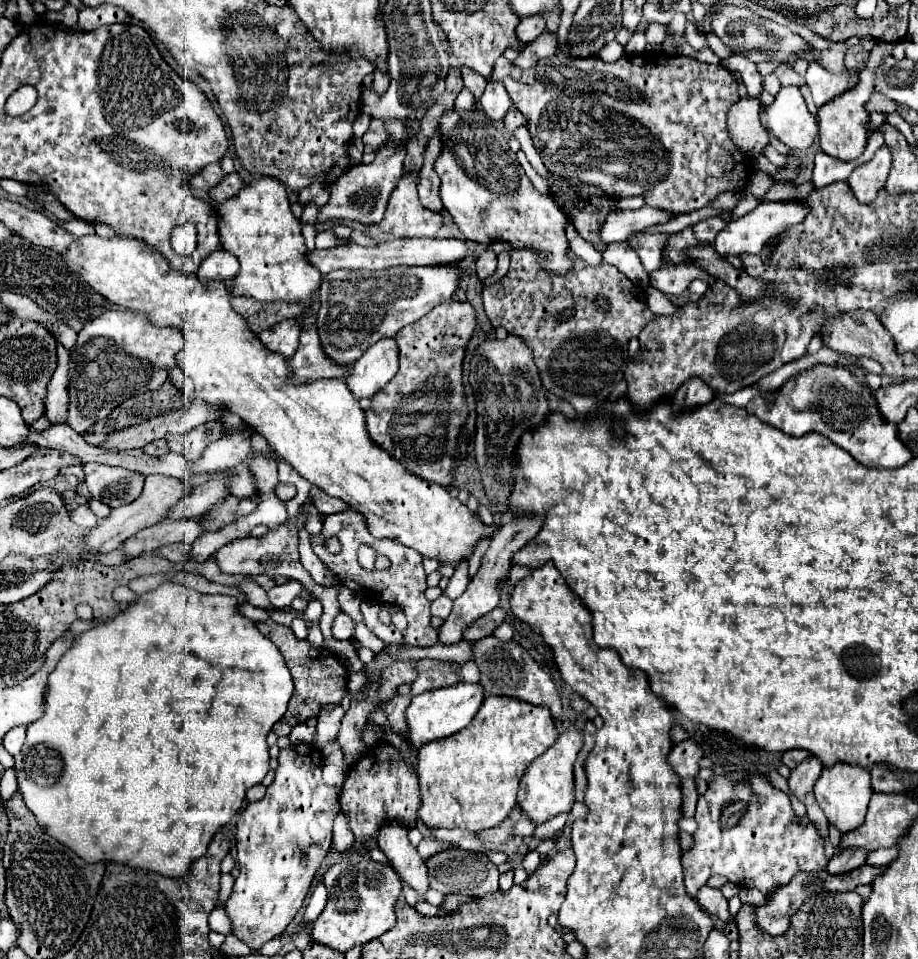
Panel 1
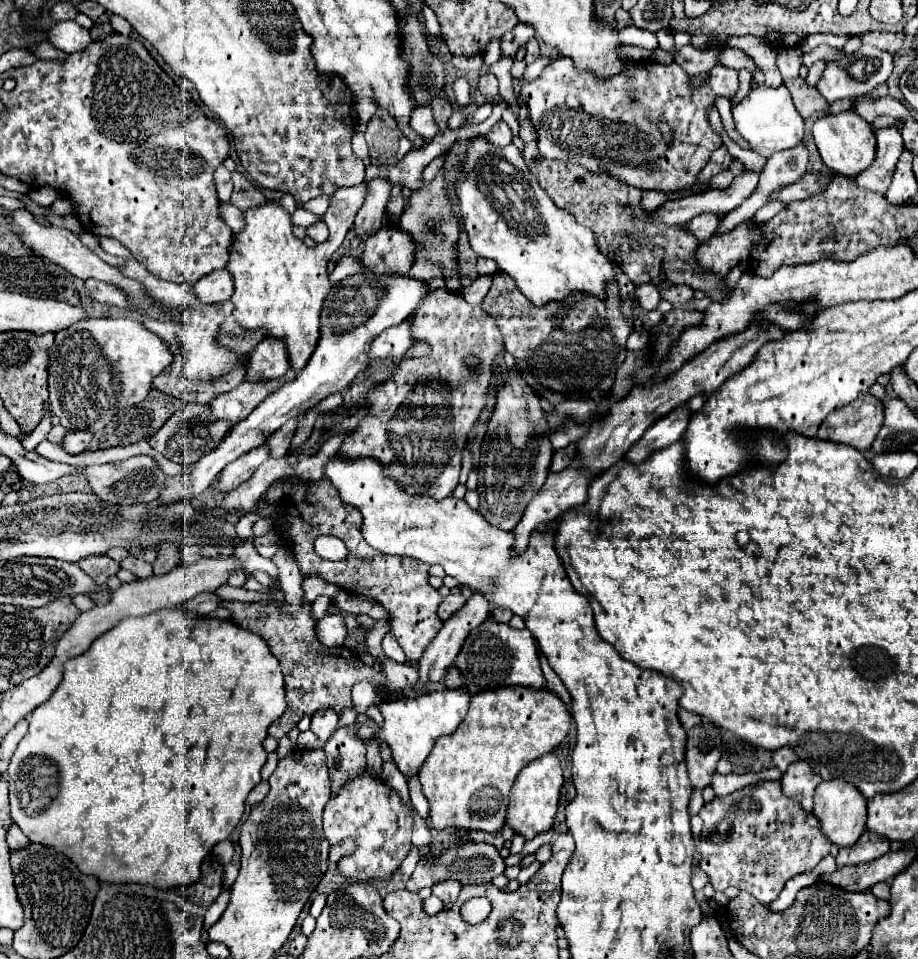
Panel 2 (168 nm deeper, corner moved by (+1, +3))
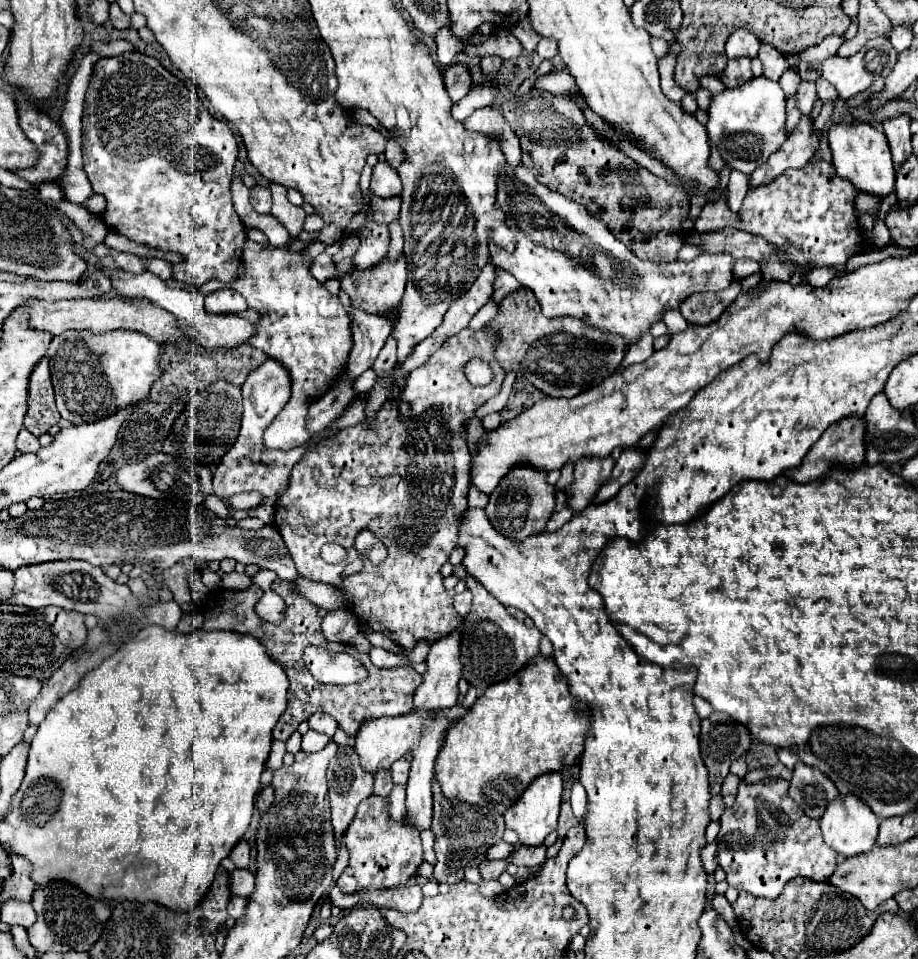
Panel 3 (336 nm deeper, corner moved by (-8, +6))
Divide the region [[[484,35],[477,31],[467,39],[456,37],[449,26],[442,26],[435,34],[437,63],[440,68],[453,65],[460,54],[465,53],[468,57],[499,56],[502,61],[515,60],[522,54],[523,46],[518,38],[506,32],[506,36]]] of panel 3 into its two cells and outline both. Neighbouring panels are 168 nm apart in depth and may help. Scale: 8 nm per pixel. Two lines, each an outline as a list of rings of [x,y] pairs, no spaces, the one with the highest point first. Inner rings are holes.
[[[442,26],[435,34],[433,38],[436,43],[437,63],[440,68],[444,69],[447,66],[453,65],[456,59],[467,46],[478,46],[485,40],[485,35],[482,32],[477,31],[467,39],[456,37],[449,28],[449,26]]]
[[[506,32],[506,36],[498,36],[499,33],[486,35],[485,40],[478,46],[467,46],[464,53],[468,57],[499,56],[502,61],[515,60],[522,54],[523,46],[518,38]]]

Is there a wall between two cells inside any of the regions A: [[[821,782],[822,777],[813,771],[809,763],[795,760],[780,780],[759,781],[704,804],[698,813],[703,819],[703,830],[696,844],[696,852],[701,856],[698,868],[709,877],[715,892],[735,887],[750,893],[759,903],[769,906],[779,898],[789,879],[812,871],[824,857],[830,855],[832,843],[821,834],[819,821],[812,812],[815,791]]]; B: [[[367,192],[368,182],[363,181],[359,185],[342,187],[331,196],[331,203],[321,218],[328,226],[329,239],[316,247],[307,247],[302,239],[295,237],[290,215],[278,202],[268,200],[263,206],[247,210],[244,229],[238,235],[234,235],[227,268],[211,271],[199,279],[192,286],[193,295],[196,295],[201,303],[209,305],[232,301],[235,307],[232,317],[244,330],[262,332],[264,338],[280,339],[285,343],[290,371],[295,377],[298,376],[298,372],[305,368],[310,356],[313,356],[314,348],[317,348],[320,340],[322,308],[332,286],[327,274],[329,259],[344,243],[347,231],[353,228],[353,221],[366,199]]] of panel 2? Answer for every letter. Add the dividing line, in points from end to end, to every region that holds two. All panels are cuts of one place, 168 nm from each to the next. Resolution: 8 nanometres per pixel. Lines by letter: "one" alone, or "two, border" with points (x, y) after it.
A: two, border (780, 780), (782, 792), (804, 810), (811, 812)
B: two, border (226, 268), (233, 284), (230, 300)

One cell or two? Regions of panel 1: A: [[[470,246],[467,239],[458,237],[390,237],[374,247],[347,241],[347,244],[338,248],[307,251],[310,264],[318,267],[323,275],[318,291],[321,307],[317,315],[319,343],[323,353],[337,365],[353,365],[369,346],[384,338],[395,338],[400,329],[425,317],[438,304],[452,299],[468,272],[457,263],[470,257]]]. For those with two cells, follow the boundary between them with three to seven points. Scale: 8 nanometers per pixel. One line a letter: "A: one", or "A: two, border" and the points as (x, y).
A: two, border (456, 264), (448, 262), (417, 266), (397, 264), (378, 270), (336, 268), (323, 275)

